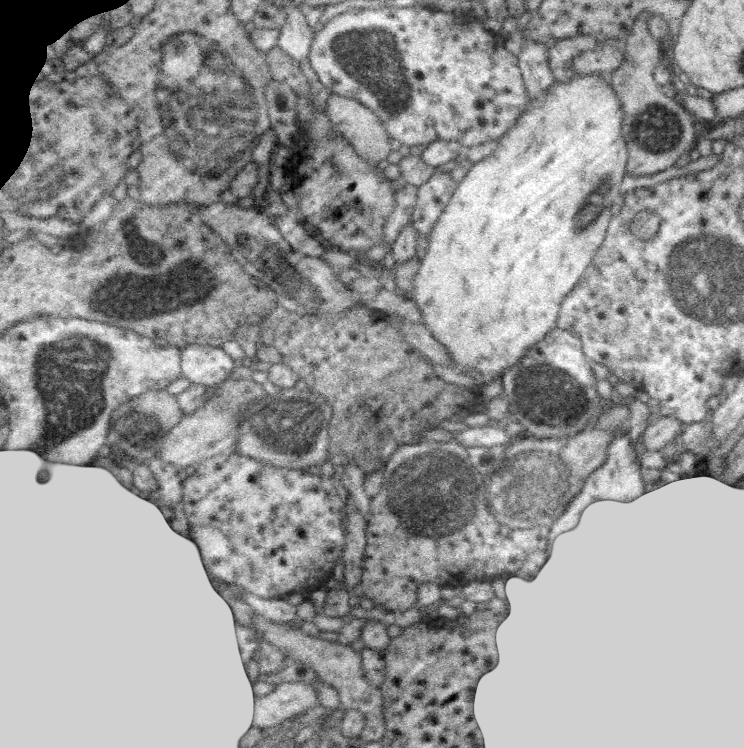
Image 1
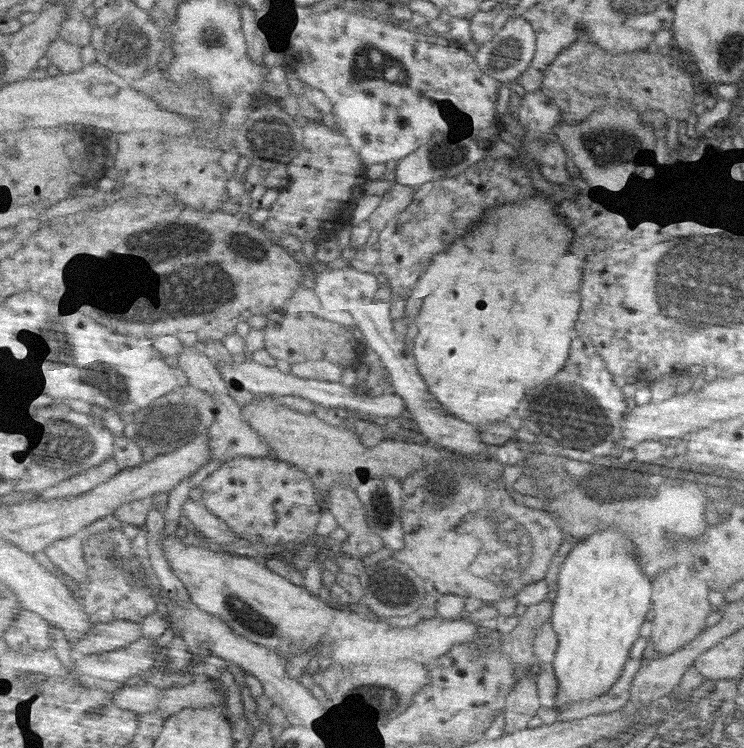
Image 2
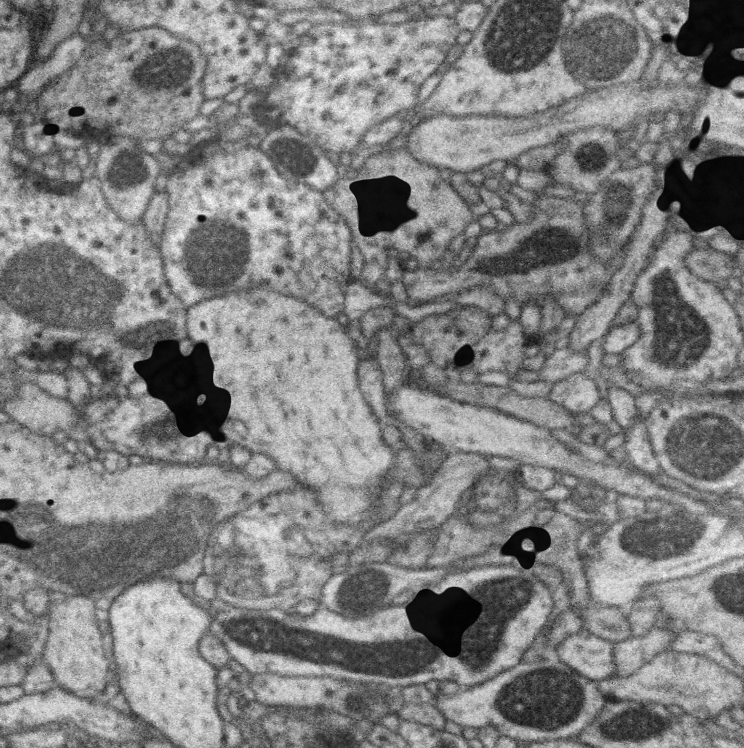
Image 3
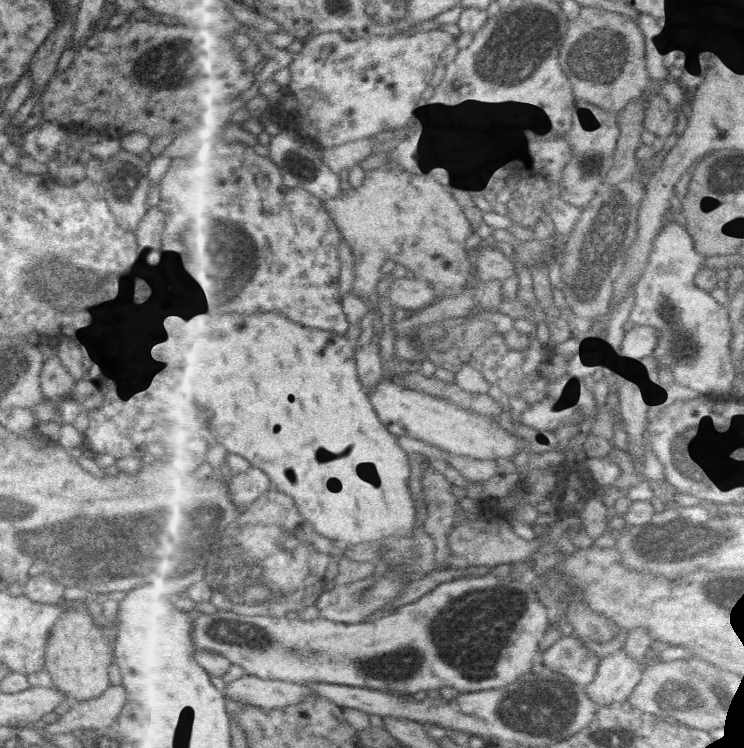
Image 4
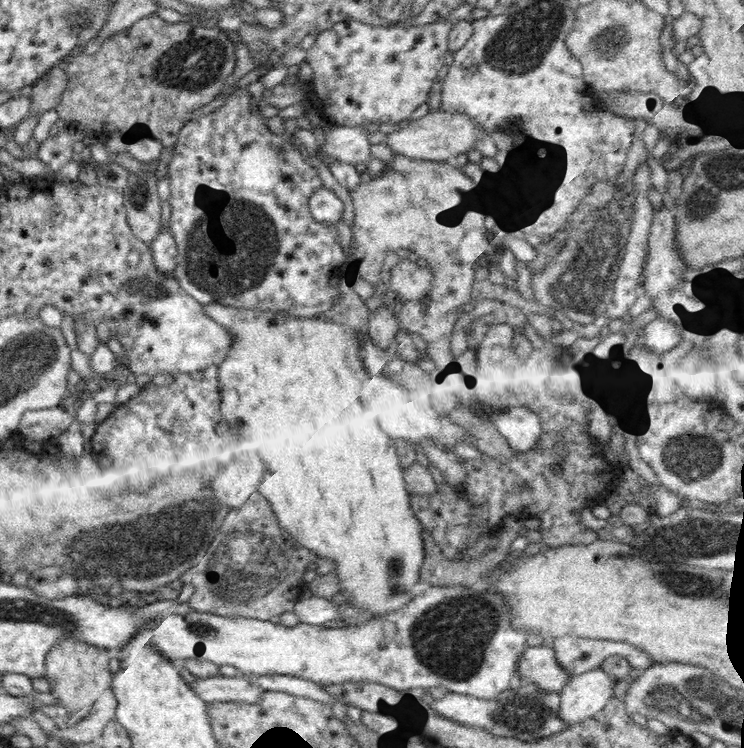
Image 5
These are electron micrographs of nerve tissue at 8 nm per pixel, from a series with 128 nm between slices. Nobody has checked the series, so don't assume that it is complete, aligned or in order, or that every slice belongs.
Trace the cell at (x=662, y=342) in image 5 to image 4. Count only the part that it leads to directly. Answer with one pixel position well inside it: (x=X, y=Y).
(x=638, y=342)

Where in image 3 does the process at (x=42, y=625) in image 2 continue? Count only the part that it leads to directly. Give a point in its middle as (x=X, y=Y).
(x=686, y=642)

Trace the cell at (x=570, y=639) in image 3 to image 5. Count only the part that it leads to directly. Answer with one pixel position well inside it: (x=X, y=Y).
(x=537, y=666)

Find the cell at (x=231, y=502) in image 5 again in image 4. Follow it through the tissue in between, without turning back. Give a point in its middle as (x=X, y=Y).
(x=243, y=488)

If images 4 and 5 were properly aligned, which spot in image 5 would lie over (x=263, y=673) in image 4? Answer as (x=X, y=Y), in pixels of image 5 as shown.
(x=247, y=676)

